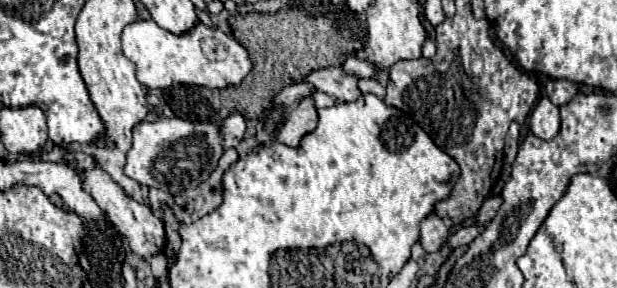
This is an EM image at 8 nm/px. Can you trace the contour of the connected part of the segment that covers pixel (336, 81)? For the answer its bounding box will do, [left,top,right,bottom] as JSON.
[303,67,361,101]

